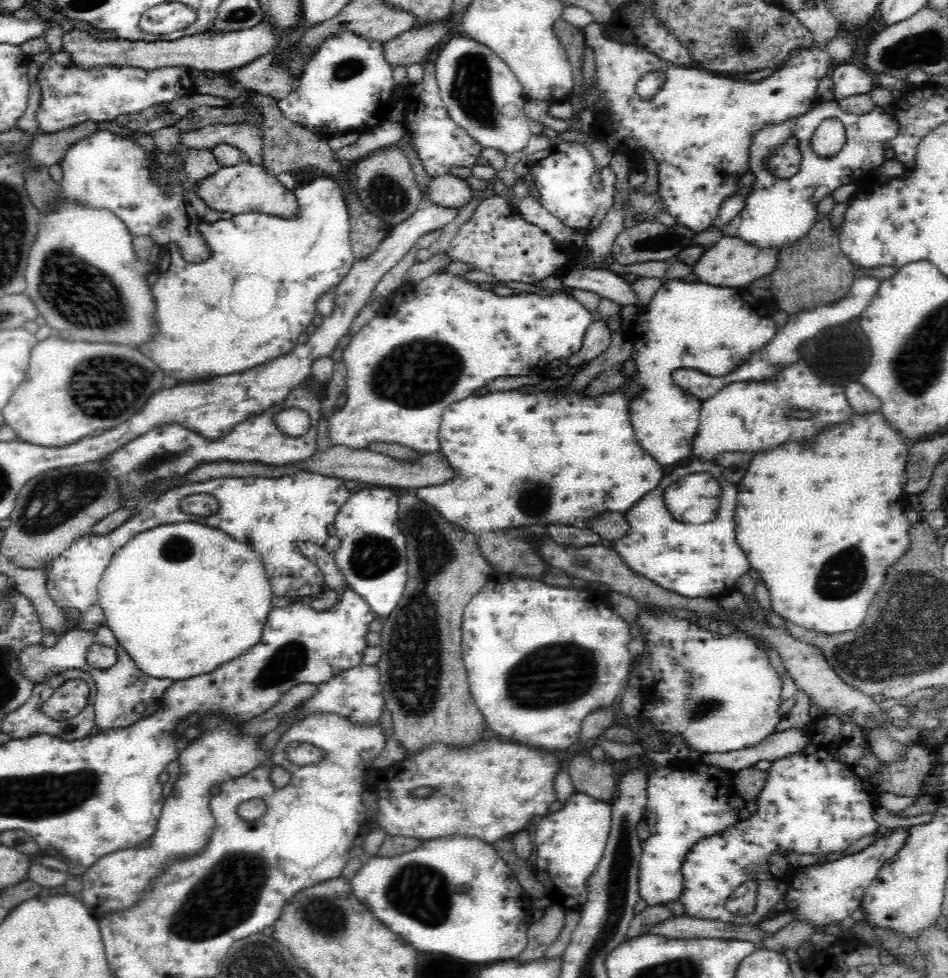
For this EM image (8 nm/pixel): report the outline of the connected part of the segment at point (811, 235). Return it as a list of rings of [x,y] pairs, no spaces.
[[[828,218],[816,221],[806,236],[778,250],[778,262],[771,272],[771,302],[789,315],[841,301],[851,291],[858,267],[842,252],[836,228]]]

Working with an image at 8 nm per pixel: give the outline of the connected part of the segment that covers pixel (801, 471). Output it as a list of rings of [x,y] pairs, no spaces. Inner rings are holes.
[[[874,410],[873,413],[855,414],[848,422],[840,425],[829,426],[814,434],[809,442],[786,441],[784,445],[778,445],[776,449],[766,450],[762,454],[756,454],[752,458],[752,464],[746,468],[746,476],[737,485],[736,505],[736,538],[738,546],[748,557],[751,568],[760,572],[761,580],[768,586],[771,609],[780,617],[791,620],[798,627],[824,633],[825,635],[856,630],[866,618],[871,600],[880,590],[884,582],[887,568],[899,560],[908,550],[910,544],[911,523],[902,514],[906,510],[906,494],[904,494],[904,466],[908,457],[911,442],[908,442],[898,429],[893,429],[890,422],[881,413]]]

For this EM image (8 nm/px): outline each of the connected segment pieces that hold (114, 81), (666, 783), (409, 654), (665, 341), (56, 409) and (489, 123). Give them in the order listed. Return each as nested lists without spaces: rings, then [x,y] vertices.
[[[64,51],[55,53],[44,62],[38,80],[41,101],[36,118],[38,130],[42,133],[55,133],[86,121],[116,120],[120,115],[140,112],[152,105],[169,103],[196,93],[186,67],[168,66],[144,71],[127,66],[97,66],[84,70],[73,67],[68,53]]]
[[[698,761],[698,766],[686,766],[686,768],[676,768],[673,766],[672,768],[668,768],[667,766],[662,766],[660,770],[656,770],[656,772],[650,773],[647,776],[647,800],[648,804],[646,804],[646,808],[643,810],[643,819],[646,821],[646,824],[650,829],[650,836],[641,843],[642,847],[642,862],[640,862],[640,870],[639,870],[639,896],[642,896],[642,900],[646,900],[647,906],[657,906],[662,905],[663,903],[672,903],[679,900],[679,897],[683,895],[683,874],[681,873],[681,865],[683,864],[685,857],[687,856],[687,852],[691,850],[694,844],[699,842],[700,838],[706,838],[706,836],[712,836],[712,834],[716,834],[716,832],[720,832],[720,830],[724,830],[726,826],[730,826],[730,824],[734,824],[738,819],[736,816],[737,810],[734,808],[730,808],[728,806],[728,802],[726,802],[726,796],[732,792],[732,784],[734,784],[735,772],[729,771],[728,769],[718,768],[716,766],[700,766],[700,761]]]
[[[406,489],[404,492],[396,492],[399,504],[400,530],[405,536],[407,542],[407,561],[408,561],[408,582],[403,592],[403,597],[396,605],[390,616],[384,620],[381,629],[382,656],[377,662],[379,668],[380,682],[382,685],[382,694],[385,700],[385,708],[390,710],[392,717],[393,733],[396,741],[404,749],[404,755],[408,756],[408,752],[420,752],[420,748],[424,748],[424,744],[432,744],[432,740],[444,740],[444,744],[472,744],[472,740],[482,740],[485,735],[486,728],[482,713],[473,701],[471,690],[469,689],[469,678],[465,667],[464,658],[462,657],[462,645],[465,641],[465,631],[462,629],[462,617],[465,606],[468,601],[488,582],[488,578],[494,574],[494,569],[489,565],[487,560],[480,554],[478,550],[478,542],[476,542],[477,534],[460,530],[458,527],[449,524],[432,505],[426,504],[416,496],[414,489]]]
[[[668,280],[654,292],[650,302],[643,309],[639,309],[634,323],[622,333],[624,339],[632,343],[631,360],[634,361],[635,370],[629,376],[623,374],[624,380],[620,384],[625,386],[631,382],[643,390],[638,398],[631,401],[629,412],[637,443],[645,449],[649,457],[663,467],[677,465],[691,456],[693,438],[700,422],[703,404],[703,401],[693,395],[681,392],[672,379],[672,372],[687,368],[707,373],[707,376],[712,377],[728,376],[737,365],[747,361],[753,352],[767,345],[776,334],[777,328],[772,319],[770,301],[757,299],[744,288],[726,288],[698,280]]]
[[[50,335],[44,342],[38,342],[31,352],[26,377],[6,404],[4,419],[19,440],[37,447],[64,447],[90,436],[98,428],[105,431],[116,428],[144,408],[146,402],[160,391],[165,377],[160,367],[134,346],[80,344],[78,340],[72,344]]]
[[[455,36],[443,44],[435,63],[439,93],[448,115],[484,148],[512,156],[528,146],[532,136],[525,104],[528,99],[511,68],[492,49]]]

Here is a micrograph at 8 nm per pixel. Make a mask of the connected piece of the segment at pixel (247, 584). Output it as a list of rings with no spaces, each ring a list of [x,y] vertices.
[[[192,522],[168,524],[141,532],[118,549],[98,583],[97,601],[103,610],[105,624],[112,629],[120,646],[125,648],[133,663],[144,674],[153,676],[154,679],[186,680],[214,671],[225,662],[240,657],[259,642],[272,604],[272,589],[266,571],[261,556],[250,545],[236,542],[221,530]]]

